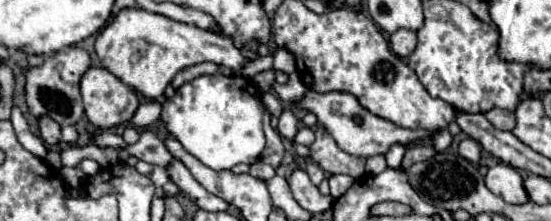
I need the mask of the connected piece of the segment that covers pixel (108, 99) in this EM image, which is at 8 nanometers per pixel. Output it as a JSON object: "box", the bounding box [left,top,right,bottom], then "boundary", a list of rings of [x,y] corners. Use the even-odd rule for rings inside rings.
{"box":[81,68,139,130],"boundary":[[[89,68],[85,72],[85,76],[81,78],[81,94],[83,94],[85,114],[97,130],[113,130],[121,124],[127,124],[139,106],[137,92],[125,86],[117,76],[113,76],[105,68]]]}

